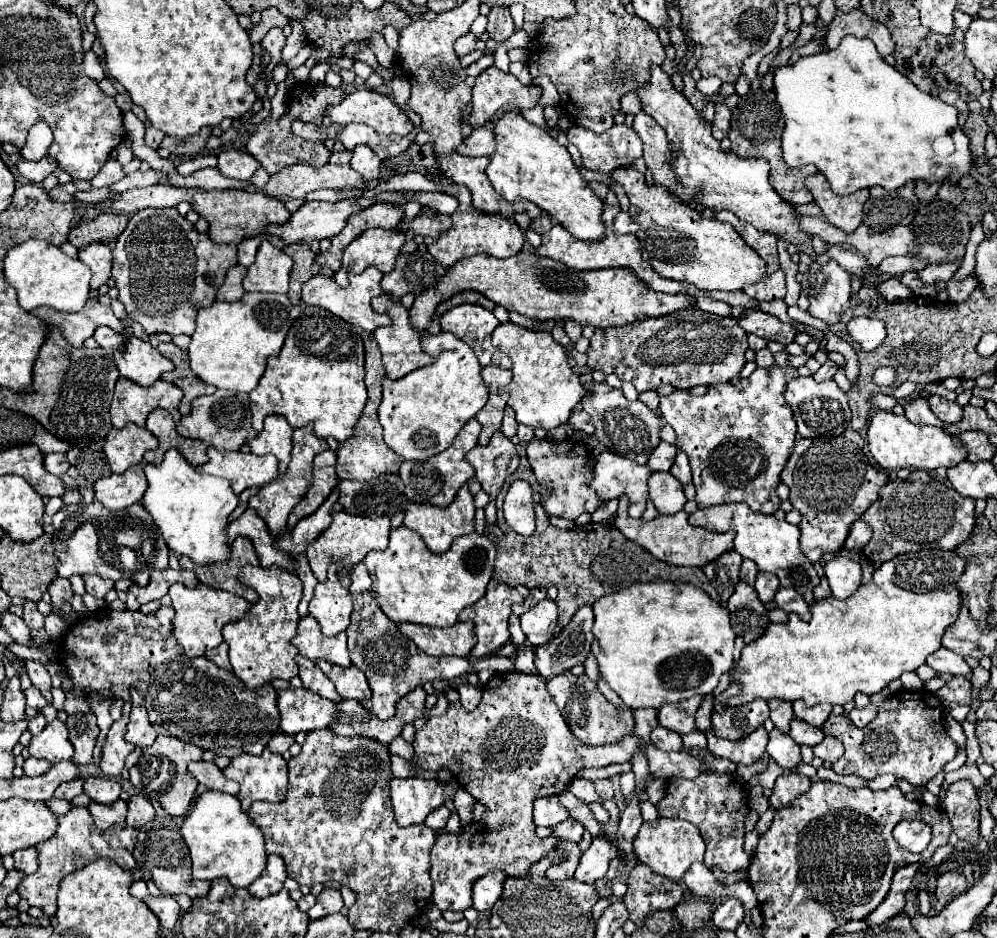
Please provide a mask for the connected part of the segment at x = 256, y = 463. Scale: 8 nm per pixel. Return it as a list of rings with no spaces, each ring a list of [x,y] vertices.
[[[214,446],[208,448],[208,462],[198,466],[200,472],[226,478],[232,484],[232,490],[240,494],[252,486],[264,486],[278,478],[276,456],[256,456],[256,454],[224,454]]]

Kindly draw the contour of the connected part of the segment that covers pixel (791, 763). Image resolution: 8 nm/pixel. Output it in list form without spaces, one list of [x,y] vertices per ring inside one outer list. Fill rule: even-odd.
[[[776,728],[770,732],[768,754],[770,754],[770,758],[774,758],[774,762],[778,766],[782,766],[786,770],[792,770],[794,766],[798,766],[802,762],[800,746],[788,734],[782,734]]]

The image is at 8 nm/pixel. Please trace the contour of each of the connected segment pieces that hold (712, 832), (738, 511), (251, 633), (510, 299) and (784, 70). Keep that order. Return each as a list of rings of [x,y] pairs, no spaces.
[[[704,772],[694,780],[684,780],[684,778],[670,778],[666,782],[666,796],[660,800],[658,804],[658,812],[664,818],[682,818],[688,820],[692,824],[696,824],[696,828],[700,830],[700,836],[706,842],[706,854],[704,854],[704,864],[708,868],[720,868],[722,872],[730,874],[736,870],[746,870],[750,864],[750,856],[744,852],[744,818],[748,814],[748,804],[742,796],[742,786],[738,782],[734,782],[732,776],[728,774],[714,774],[714,772]]]
[[[718,504],[710,508],[698,508],[694,514],[690,514],[692,526],[700,526],[712,532],[728,532],[734,530],[734,550],[756,562],[758,570],[776,574],[780,578],[780,586],[790,588],[794,586],[800,590],[800,594],[814,590],[820,584],[820,578],[814,570],[814,566],[808,562],[808,558],[800,550],[800,530],[798,526],[786,522],[786,520],[776,520],[774,516],[764,516],[760,512],[750,510],[746,504]]]
[[[244,566],[240,570],[240,582],[248,588],[254,588],[260,600],[250,608],[250,612],[232,624],[224,626],[224,642],[230,646],[230,664],[232,672],[248,686],[258,688],[274,678],[290,680],[298,674],[298,664],[294,658],[298,656],[296,646],[290,640],[296,636],[298,626],[298,602],[302,598],[302,582],[296,574],[282,570],[278,566],[262,568],[262,566]]]
[[[522,250],[520,254],[504,260],[492,256],[472,256],[456,262],[452,268],[446,270],[446,276],[440,280],[436,288],[430,288],[416,296],[414,306],[410,308],[412,328],[420,334],[426,334],[438,304],[464,290],[480,292],[498,306],[506,310],[516,310],[534,320],[572,318],[580,326],[590,324],[594,328],[608,328],[608,326],[638,322],[644,318],[666,316],[678,310],[694,308],[696,304],[694,296],[654,292],[648,284],[636,280],[636,276],[630,270],[578,272],[574,268],[564,266],[562,262],[540,258],[534,252]]]
[[[846,36],[842,38],[840,46],[836,50],[828,50],[828,52],[820,52],[816,56],[804,56],[800,58],[794,66],[782,66],[774,72],[774,90],[776,90],[776,100],[782,106],[782,114],[784,114],[784,134],[782,134],[782,150],[784,150],[784,162],[790,168],[800,168],[806,164],[814,164],[830,182],[832,192],[834,194],[852,194],[860,188],[872,188],[872,186],[882,186],[886,190],[896,190],[900,186],[904,186],[908,180],[924,180],[928,184],[932,182],[960,182],[964,176],[970,176],[976,160],[970,152],[970,138],[960,130],[958,126],[958,118],[956,118],[956,108],[940,102],[940,98],[932,98],[930,94],[922,92],[920,88],[916,88],[916,84],[912,84],[904,74],[900,74],[894,66],[886,64],[882,60],[882,56],[878,54],[876,46],[872,40],[864,38],[858,40],[856,36]]]

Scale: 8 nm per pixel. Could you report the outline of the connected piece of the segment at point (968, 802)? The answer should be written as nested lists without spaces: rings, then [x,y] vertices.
[[[960,780],[946,790],[944,798],[944,812],[950,818],[952,832],[976,844],[980,840],[978,832],[978,814],[980,814],[980,804],[976,796],[976,788],[968,780]]]

